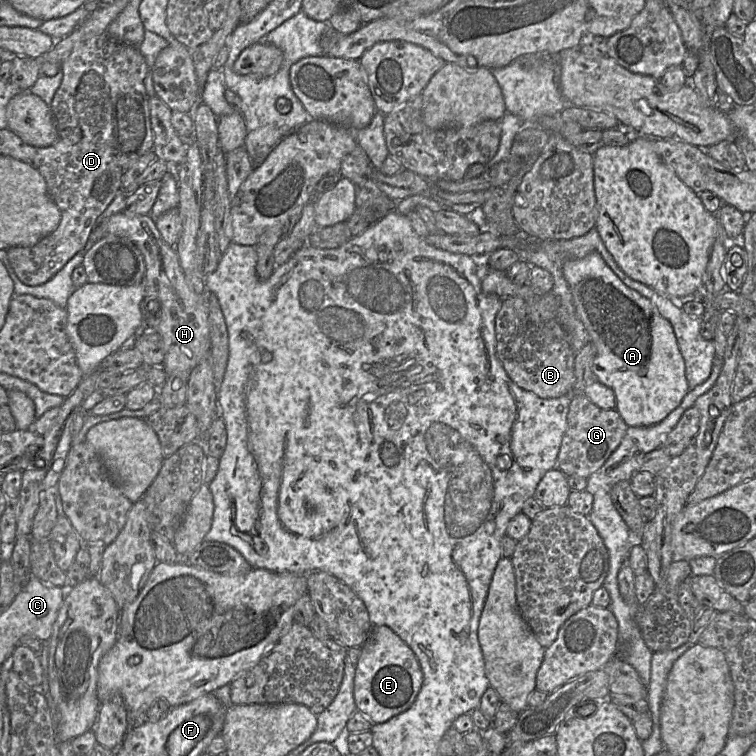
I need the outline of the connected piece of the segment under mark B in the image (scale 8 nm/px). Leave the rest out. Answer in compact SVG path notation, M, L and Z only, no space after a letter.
M510 297L502 299L495 332L497 357L516 385L545 399L570 394L575 383L575 352L558 320L536 322L528 314L523 299Z

